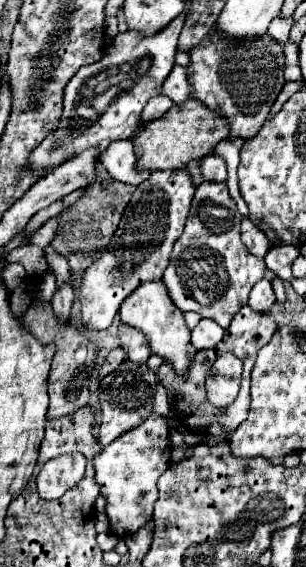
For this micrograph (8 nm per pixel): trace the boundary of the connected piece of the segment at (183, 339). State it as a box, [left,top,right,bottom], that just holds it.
[120,280,196,374]

